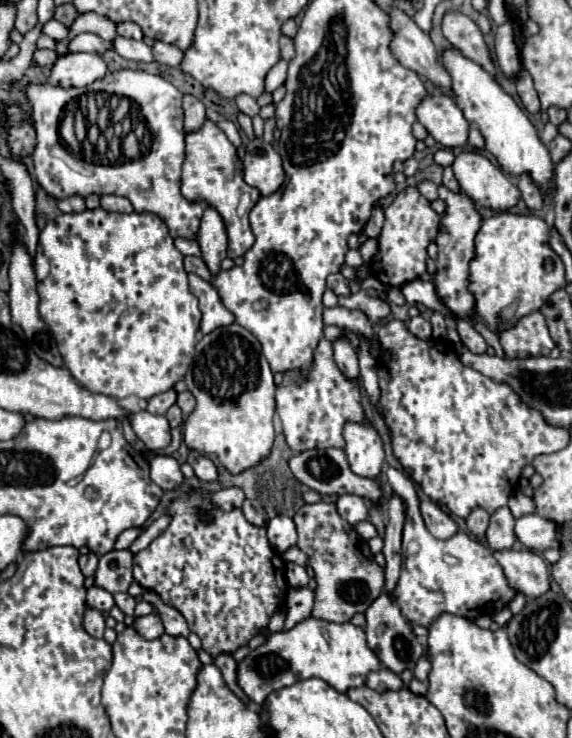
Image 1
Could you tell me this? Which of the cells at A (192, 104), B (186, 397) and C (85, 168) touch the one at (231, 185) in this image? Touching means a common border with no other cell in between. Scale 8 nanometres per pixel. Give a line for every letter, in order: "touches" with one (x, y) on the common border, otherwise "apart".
A: touches (197, 128)
B: apart
C: touches (180, 175)

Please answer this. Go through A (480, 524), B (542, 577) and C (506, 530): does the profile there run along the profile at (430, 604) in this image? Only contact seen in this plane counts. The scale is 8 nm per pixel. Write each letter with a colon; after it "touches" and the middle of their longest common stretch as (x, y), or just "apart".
A: touches (472, 535)
B: touches (503, 572)
C: touches (487, 546)

